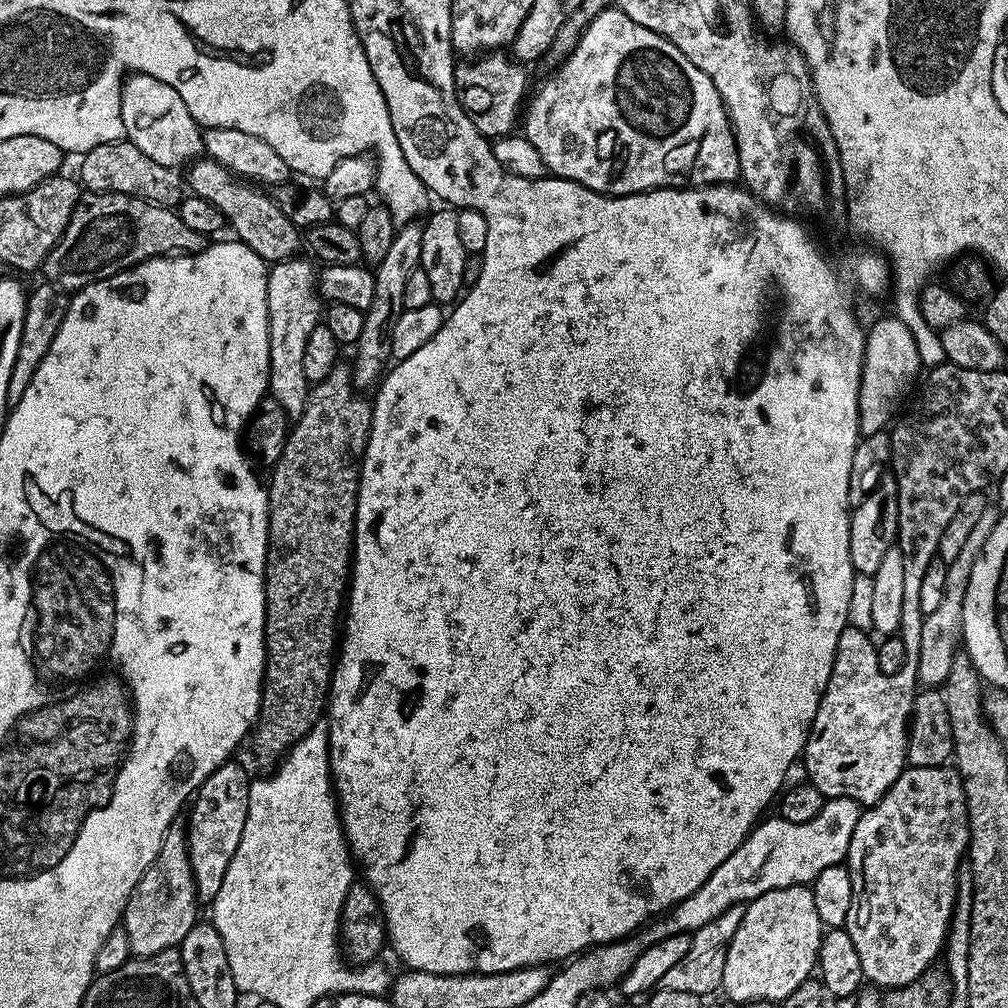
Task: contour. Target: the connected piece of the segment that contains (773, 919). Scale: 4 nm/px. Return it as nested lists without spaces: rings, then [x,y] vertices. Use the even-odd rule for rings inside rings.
[[[791,884],[782,890],[770,890],[762,894],[745,907],[738,934],[734,934],[730,942],[726,966],[722,970],[722,992],[725,992],[736,1006],[755,1000],[784,1000],[786,994],[802,986],[802,982],[806,982],[813,975],[818,964],[821,935],[822,925],[818,910],[814,910],[814,894],[811,887]]]

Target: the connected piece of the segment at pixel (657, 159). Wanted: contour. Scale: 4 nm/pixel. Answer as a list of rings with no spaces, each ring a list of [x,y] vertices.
[[[609,6],[596,15],[585,26],[572,51],[559,61],[557,68],[560,69],[536,93],[531,93],[522,116],[522,135],[534,142],[534,150],[538,150],[545,169],[551,175],[578,182],[602,196],[629,196],[648,192],[651,188],[704,188],[708,184],[731,184],[739,177],[740,159],[736,139],[722,98],[718,90],[714,90],[714,82],[710,82],[710,78],[706,78],[706,74],[702,74],[702,70],[698,70],[698,66],[694,66],[694,62],[690,62],[690,58],[686,58],[686,54],[682,54],[674,42],[659,36],[654,30],[646,30],[646,26],[638,26],[638,22],[626,18],[626,14],[622,14],[619,8]]]

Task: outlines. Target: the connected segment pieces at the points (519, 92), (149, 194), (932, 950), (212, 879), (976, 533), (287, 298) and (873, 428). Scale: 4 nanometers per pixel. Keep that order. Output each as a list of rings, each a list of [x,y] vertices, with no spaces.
[[[492,50],[469,59],[472,60],[469,64],[456,64],[456,96],[460,99],[460,105],[476,129],[489,138],[509,135],[515,129],[512,128],[515,124],[517,127],[529,91],[525,65],[511,55],[504,54],[503,51]]]
[[[126,138],[94,146],[83,153],[79,160],[78,180],[88,192],[126,194],[170,209],[175,209],[186,195],[185,177],[177,169],[162,166],[162,162],[154,162],[154,158],[146,158],[146,154],[142,154],[142,150],[138,150],[138,146],[134,146]]]
[[[911,766],[905,767],[904,771],[900,773],[900,777],[894,782],[894,786],[890,786],[886,790],[886,794],[880,801],[874,805],[865,807],[861,811],[858,818],[858,826],[854,826],[854,838],[850,838],[850,846],[848,847],[848,858],[846,861],[846,867],[850,874],[850,886],[854,886],[854,898],[850,898],[850,914],[848,915],[848,923],[846,930],[850,934],[850,942],[854,942],[854,950],[858,950],[858,962],[862,962],[862,974],[865,981],[869,985],[875,986],[880,990],[891,990],[894,988],[901,988],[906,986],[910,982],[914,982],[919,976],[923,976],[925,972],[929,971],[933,967],[932,964],[936,960],[936,955],[944,948],[944,939],[948,936],[948,923],[952,920],[952,911],[956,908],[956,875],[960,872],[960,864],[962,868],[962,861],[965,859],[968,850],[968,807],[966,806],[966,794],[964,793],[964,787],[960,781],[960,774],[956,771],[955,767],[945,766],[943,768],[913,768]]]
[[[236,763],[218,766],[218,770],[214,770],[206,782],[202,782],[191,805],[192,813],[186,819],[188,853],[196,883],[196,898],[204,906],[211,905],[212,899],[218,894],[222,878],[226,878],[226,866],[230,866],[230,858],[234,858],[234,850],[238,850],[238,842],[242,842],[242,829],[246,827],[250,775],[242,765]]]
[[[989,506],[982,510],[978,523],[970,533],[966,546],[962,546],[958,558],[947,561],[946,586],[943,597],[937,609],[925,616],[922,622],[922,643],[918,646],[918,662],[914,666],[914,675],[921,685],[940,686],[950,674],[950,662],[954,662],[954,654],[958,651],[958,645],[962,640],[964,626],[964,603],[966,602],[966,590],[970,586],[970,574],[974,570],[974,562],[980,557],[980,552],[986,546],[994,526],[1002,515],[1001,509]]]
[[[311,259],[281,260],[268,270],[266,306],[268,307],[268,341],[270,370],[268,392],[286,410],[289,421],[296,421],[308,401],[310,385],[306,378],[303,357],[310,330],[322,323],[322,300],[318,295],[318,268]]]
[[[898,318],[891,319],[878,321],[873,328],[867,329],[864,337],[864,365],[860,379],[860,431],[865,436],[885,431],[893,423],[897,415],[896,407],[903,402],[908,391],[913,391],[922,372],[918,346],[914,346],[914,334],[910,334],[910,330]]]

